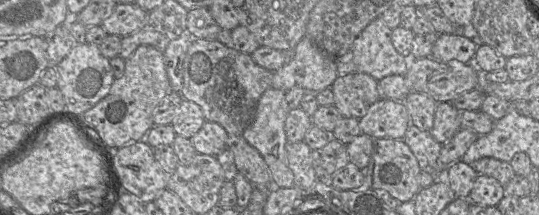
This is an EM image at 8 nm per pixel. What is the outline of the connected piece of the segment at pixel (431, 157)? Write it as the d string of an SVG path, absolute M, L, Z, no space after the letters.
M410 125L403 139L416 157L419 167L428 174L439 174L444 179L444 172L438 171L438 157L442 144L437 142L430 131L423 131Z

